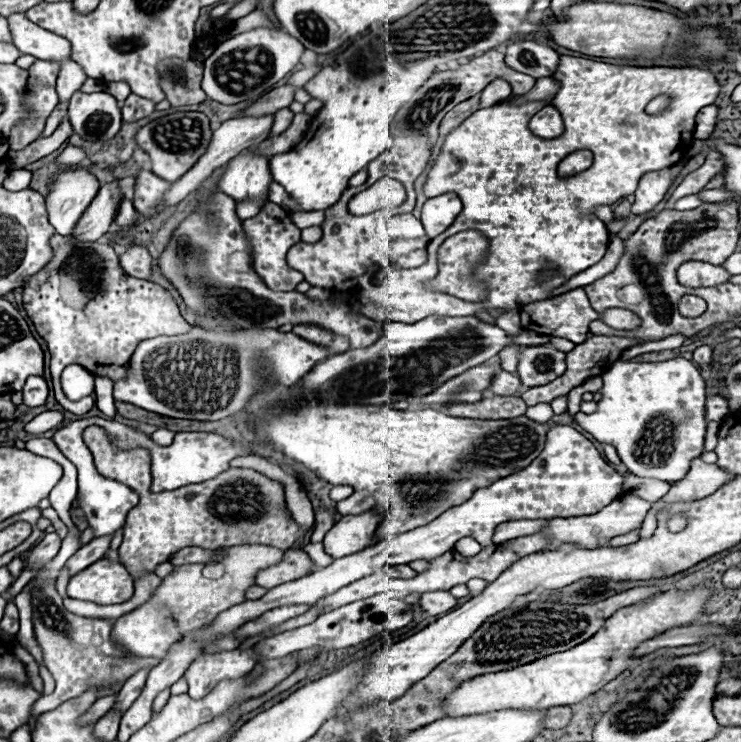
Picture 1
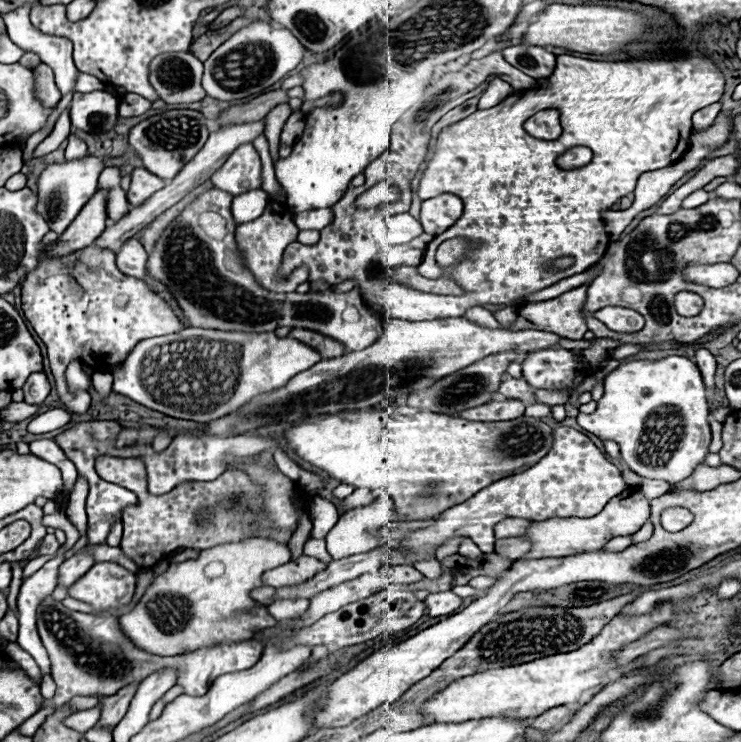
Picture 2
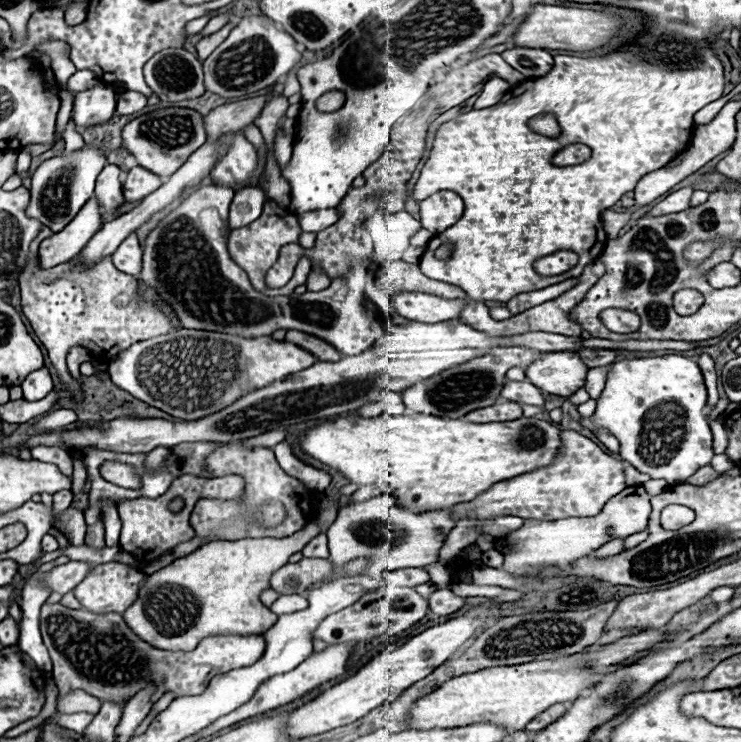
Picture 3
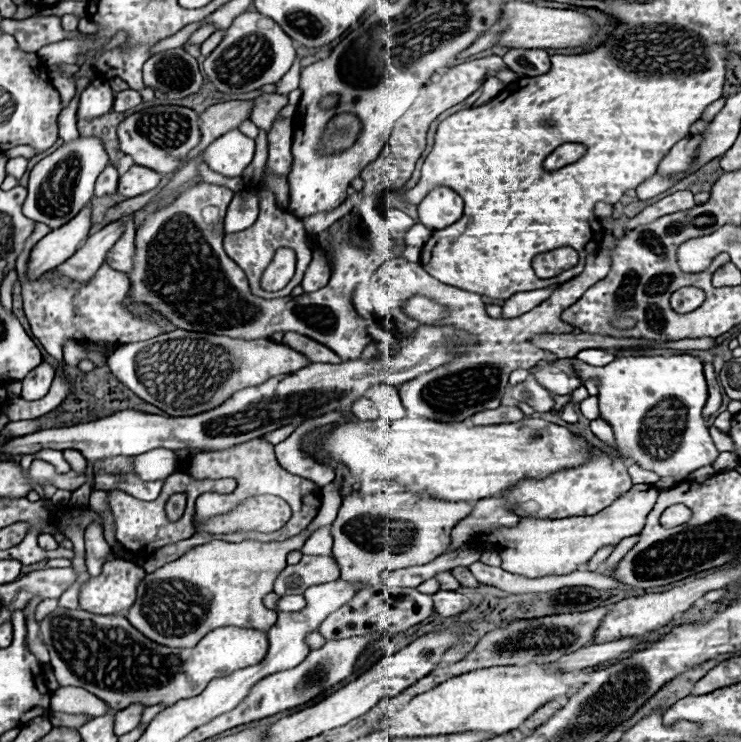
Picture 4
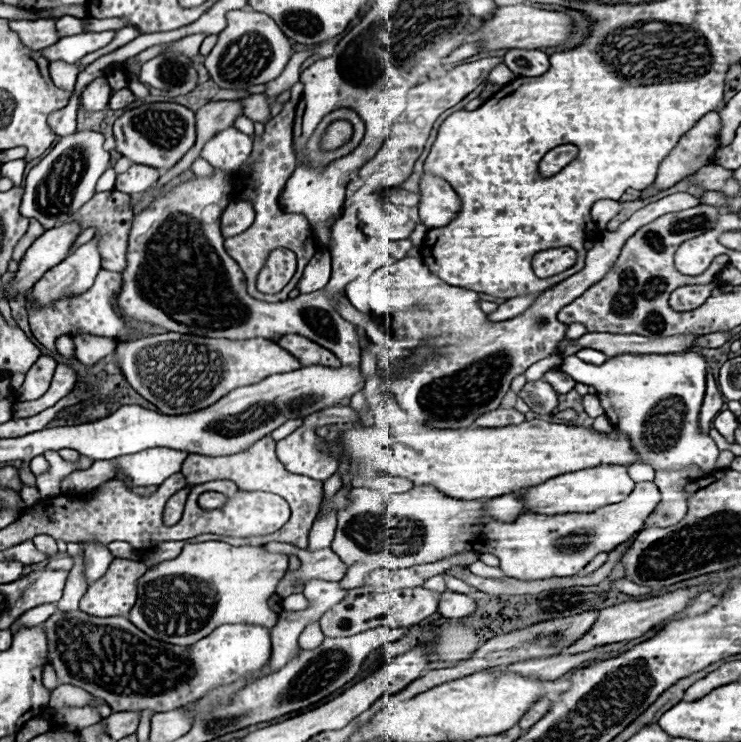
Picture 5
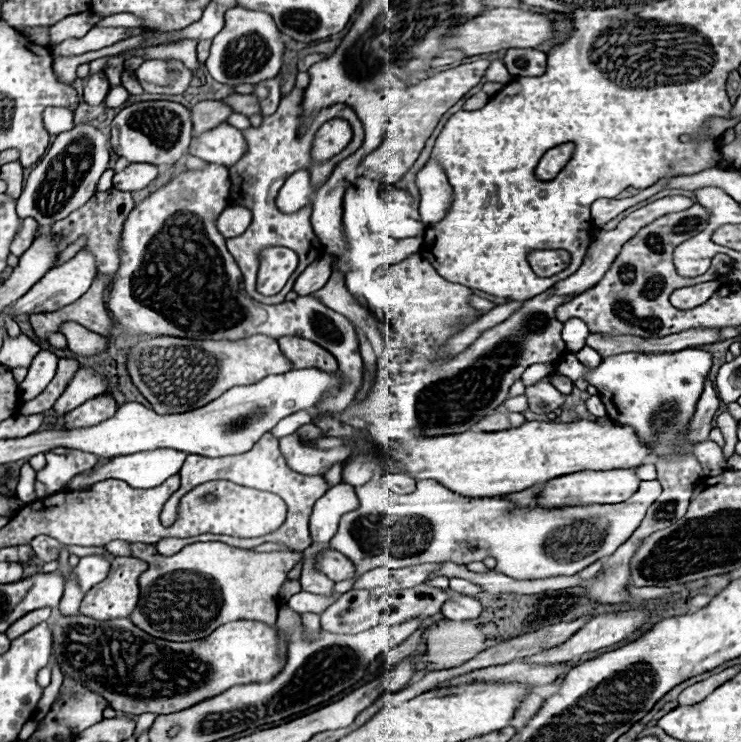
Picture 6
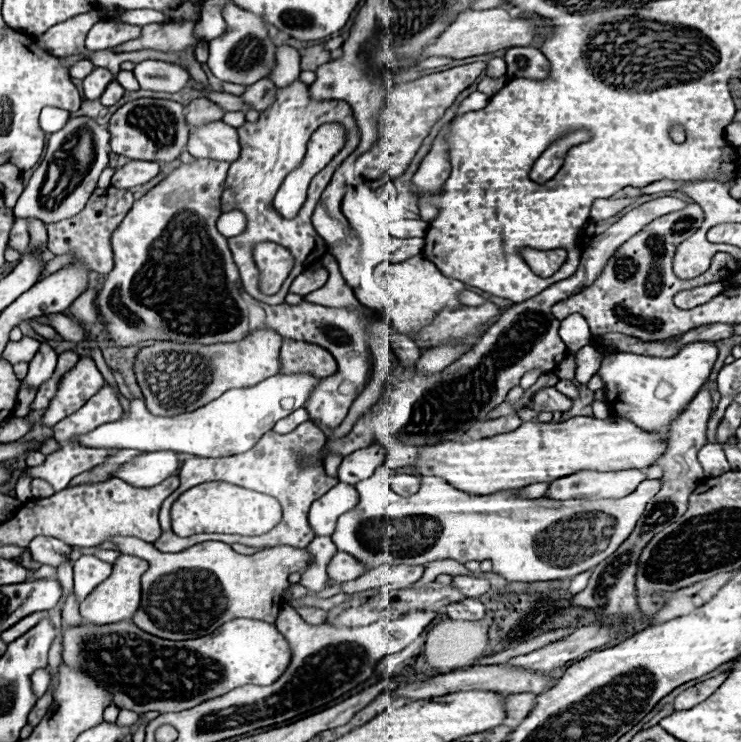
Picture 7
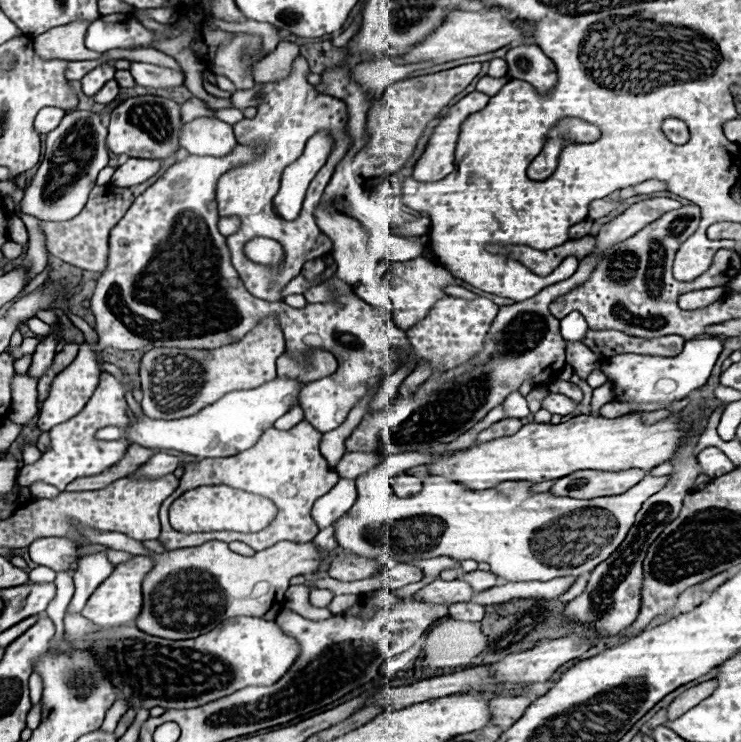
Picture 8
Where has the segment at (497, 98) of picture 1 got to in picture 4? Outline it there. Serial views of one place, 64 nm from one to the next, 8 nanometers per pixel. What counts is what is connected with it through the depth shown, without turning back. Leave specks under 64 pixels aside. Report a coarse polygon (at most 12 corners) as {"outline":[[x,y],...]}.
{"outline":[[488,78],[473,107],[488,104],[506,88],[498,78]]}

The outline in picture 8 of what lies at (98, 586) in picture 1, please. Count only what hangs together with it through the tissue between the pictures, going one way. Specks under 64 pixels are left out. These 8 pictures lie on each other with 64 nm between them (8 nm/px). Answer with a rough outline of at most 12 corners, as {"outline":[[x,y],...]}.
{"outline":[[132,556],[96,588],[82,616],[100,628],[132,624],[152,560]]}

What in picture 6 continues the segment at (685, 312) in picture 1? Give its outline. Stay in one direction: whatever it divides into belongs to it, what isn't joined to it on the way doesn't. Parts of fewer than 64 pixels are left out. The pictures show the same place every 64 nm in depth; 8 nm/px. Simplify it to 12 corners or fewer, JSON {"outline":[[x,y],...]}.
{"outline":[[720,282],[672,292],[670,304],[688,310],[704,304]]}

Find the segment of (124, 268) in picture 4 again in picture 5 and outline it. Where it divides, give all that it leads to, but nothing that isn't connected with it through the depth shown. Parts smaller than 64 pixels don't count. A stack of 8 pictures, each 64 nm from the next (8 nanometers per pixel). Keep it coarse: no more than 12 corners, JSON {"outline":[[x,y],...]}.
{"outline":[[98,192],[72,216],[96,228],[102,268],[126,268],[130,196]]}

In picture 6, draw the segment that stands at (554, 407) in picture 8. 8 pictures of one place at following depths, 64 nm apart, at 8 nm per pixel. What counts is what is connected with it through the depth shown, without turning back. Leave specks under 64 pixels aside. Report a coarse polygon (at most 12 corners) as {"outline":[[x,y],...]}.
{"outline":[[548,382],[526,386],[530,410],[536,414],[554,412],[564,404]]}

